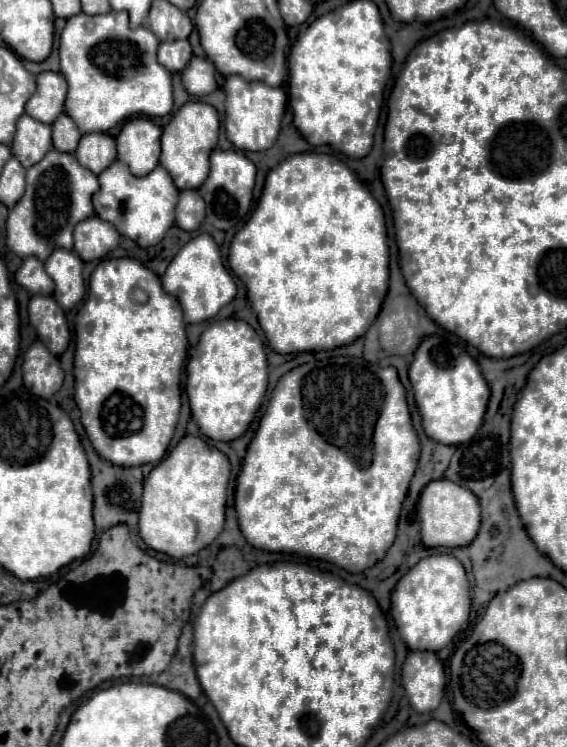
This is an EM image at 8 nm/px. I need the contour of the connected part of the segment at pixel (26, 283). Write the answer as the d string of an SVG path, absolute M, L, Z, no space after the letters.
M27 258L21 264L21 268L15 274L15 282L23 286L29 294L53 294L53 280L49 278L49 274L45 274L43 262L37 258Z

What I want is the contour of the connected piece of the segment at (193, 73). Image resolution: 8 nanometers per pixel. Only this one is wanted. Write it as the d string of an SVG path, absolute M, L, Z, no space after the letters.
M193 56L193 62L189 62L189 66L181 72L181 76L183 76L183 86L189 94L205 96L217 88L215 66L207 58Z

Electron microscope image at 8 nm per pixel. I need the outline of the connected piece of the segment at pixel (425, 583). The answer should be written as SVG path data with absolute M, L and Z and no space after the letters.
M449 554L427 556L419 560L395 586L393 590L393 620L401 634L401 640L409 650L441 650L447 646L461 626L469 620L471 598L465 568Z

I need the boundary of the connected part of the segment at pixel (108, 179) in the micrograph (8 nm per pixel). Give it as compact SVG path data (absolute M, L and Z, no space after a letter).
M117 160L113 162L113 166L99 174L99 184L101 190L93 196L93 206L101 220L113 222L121 236L131 238L143 248L155 246L165 238L167 230L173 226L175 220L179 190L173 186L173 180L163 166L157 166L151 174L139 178L129 172L129 166Z

